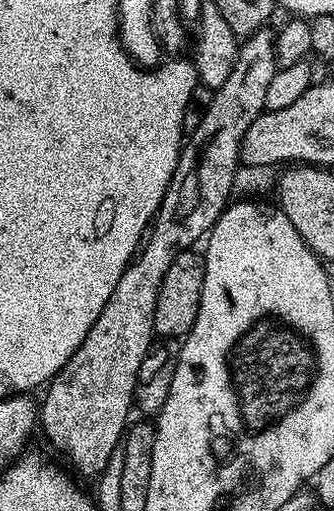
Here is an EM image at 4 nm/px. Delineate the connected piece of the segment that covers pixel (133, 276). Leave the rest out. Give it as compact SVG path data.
M264 26L240 43L235 68L225 78L225 86L215 89L213 102L203 109L201 126L182 145L177 170L173 170L159 213L137 258L121 274L121 282L109 294L109 302L97 314L93 330L85 334L85 342L77 346L73 358L61 366L42 393L38 427L41 430L43 427L48 442L67 456L68 462L83 476L98 478L103 473L109 454L120 447L123 433L129 427L127 415L133 412L137 370L141 370L141 358L145 358L153 343L157 290L161 290L169 266L173 266L177 254L192 251L195 243L206 237L232 199L235 174L241 167L241 142L249 126L265 111L265 93L277 71L275 32L269 29Z

